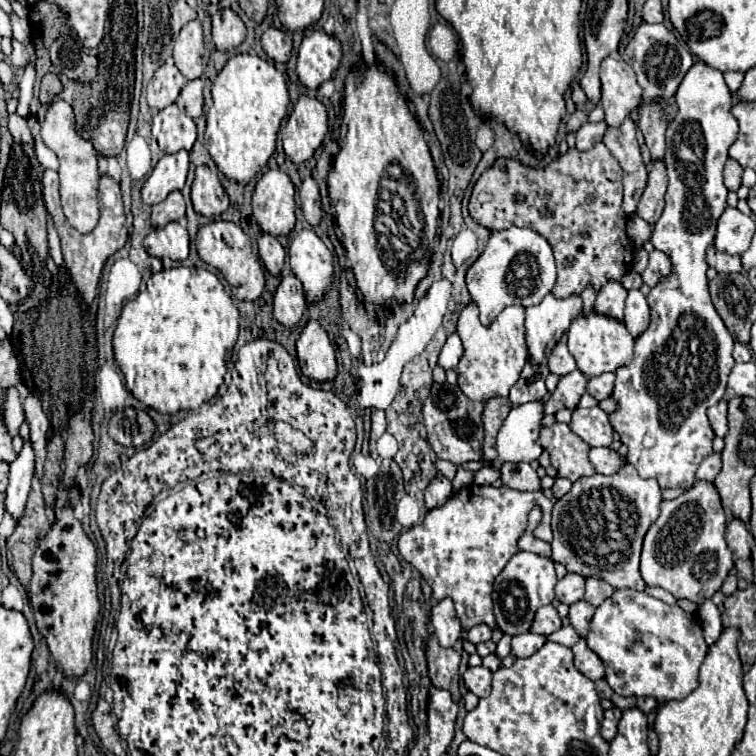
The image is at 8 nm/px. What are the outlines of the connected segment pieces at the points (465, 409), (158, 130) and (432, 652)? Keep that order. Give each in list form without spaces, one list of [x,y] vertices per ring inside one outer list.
[[[433,382],[431,394],[421,408],[421,416],[423,416],[421,422],[427,428],[427,442],[435,450],[437,458],[449,460],[455,466],[461,466],[469,460],[483,460],[483,452],[481,452],[483,420],[481,420],[481,414],[483,414],[483,404],[469,400],[459,390],[459,386],[453,386],[447,382],[443,382],[443,384]]]
[[[171,104],[155,114],[153,136],[165,154],[175,154],[177,150],[191,150],[197,138],[197,126],[177,104]]]
[[[435,636],[427,639],[427,668],[435,688],[445,688],[453,694],[453,700],[459,702],[462,695],[459,690],[459,666],[461,654],[453,648],[443,648]]]

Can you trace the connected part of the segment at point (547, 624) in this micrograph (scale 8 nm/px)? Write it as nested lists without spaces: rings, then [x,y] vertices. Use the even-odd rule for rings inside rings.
[[[547,604],[547,606],[541,606],[537,612],[535,612],[535,618],[533,618],[533,624],[531,624],[531,632],[535,634],[551,634],[555,630],[561,628],[561,620],[557,616],[557,610]]]

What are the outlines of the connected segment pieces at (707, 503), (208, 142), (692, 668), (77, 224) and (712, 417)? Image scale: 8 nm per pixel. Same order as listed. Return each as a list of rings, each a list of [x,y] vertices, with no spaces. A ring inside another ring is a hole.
[[[697,480],[695,486],[685,490],[679,498],[661,502],[661,516],[649,528],[643,540],[641,576],[647,586],[659,586],[669,590],[675,598],[687,598],[695,604],[703,604],[721,588],[731,568],[733,568],[733,554],[725,542],[725,514],[719,492],[713,482]]]
[[[247,52],[247,54],[237,54],[229,58],[225,68],[217,74],[213,88],[213,106],[207,112],[207,130],[205,130],[205,146],[209,150],[209,156],[217,164],[217,168],[225,174],[225,178],[245,186],[251,182],[257,172],[261,172],[267,166],[267,160],[275,152],[275,140],[279,132],[281,120],[287,116],[287,84],[283,74],[267,60],[261,60],[257,54]]]
[[[615,590],[603,606],[595,610],[591,620],[591,630],[585,636],[587,646],[603,660],[605,680],[609,686],[623,696],[653,696],[657,702],[669,702],[675,698],[685,698],[699,686],[699,666],[707,654],[707,644],[703,640],[703,630],[695,614],[687,614],[679,606],[669,606],[645,592],[637,590]]]
[[[53,100],[45,112],[45,118],[39,122],[43,144],[53,150],[59,158],[59,178],[61,178],[61,204],[69,224],[81,234],[91,232],[99,222],[97,208],[97,186],[99,186],[99,170],[97,170],[97,152],[89,140],[85,140],[75,126],[75,114],[71,104],[65,100]],[[45,128],[53,128],[45,134]]]
[[[721,400],[715,406],[711,406],[707,410],[707,418],[709,418],[709,424],[711,424],[713,432],[717,436],[725,438],[725,434],[727,434],[727,400]]]

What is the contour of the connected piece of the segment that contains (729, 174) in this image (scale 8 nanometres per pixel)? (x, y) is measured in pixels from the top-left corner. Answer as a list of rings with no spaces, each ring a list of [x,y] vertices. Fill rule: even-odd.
[[[729,158],[727,164],[725,164],[725,186],[733,192],[737,192],[737,188],[741,186],[741,174],[743,174],[743,168],[737,160]]]

